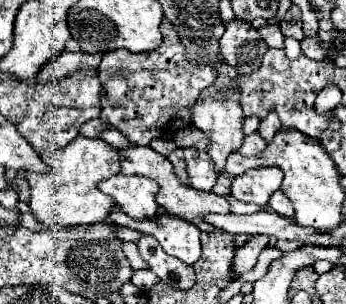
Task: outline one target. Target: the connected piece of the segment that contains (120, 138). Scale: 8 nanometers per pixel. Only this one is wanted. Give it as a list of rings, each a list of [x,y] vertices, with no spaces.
[[[106,128],[106,130],[102,130],[100,134],[98,134],[98,138],[100,140],[104,140],[104,142],[108,142],[108,144],[112,144],[112,146],[116,146],[116,144],[122,144],[122,148],[126,148],[126,146],[130,146],[132,142],[128,142],[126,138],[124,138],[124,134],[120,134],[116,128]]]

